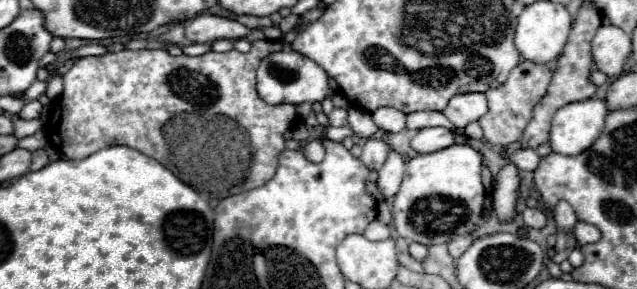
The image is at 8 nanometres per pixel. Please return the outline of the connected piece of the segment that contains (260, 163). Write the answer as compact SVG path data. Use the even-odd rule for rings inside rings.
M264 39L252 41L248 53L232 49L228 53L210 51L198 57L172 57L164 49L124 49L102 57L82 57L64 75L64 93L50 109L46 135L68 159L84 159L114 145L132 147L168 167L186 185L198 187L216 199L256 189L276 173L278 155L284 149L284 133L296 119L292 103L268 105L256 91L256 69L272 49L282 49L282 43Z

